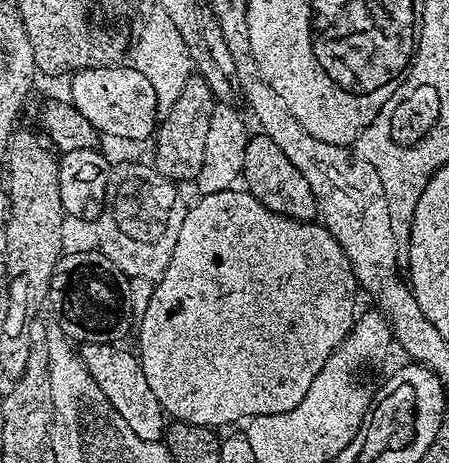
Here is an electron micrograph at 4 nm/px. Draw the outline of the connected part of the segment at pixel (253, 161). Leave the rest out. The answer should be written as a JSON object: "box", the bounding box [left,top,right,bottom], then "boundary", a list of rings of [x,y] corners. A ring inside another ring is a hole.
{"box":[241,132,319,222],"boundary":[[[258,132],[246,143],[241,181],[253,198],[260,200],[260,204],[264,204],[264,208],[273,214],[294,222],[314,222],[319,217],[316,196],[312,196],[312,188],[308,188],[308,180],[304,180],[304,176],[300,176],[300,168],[284,156],[284,151],[276,144],[276,138],[265,132]]]}

